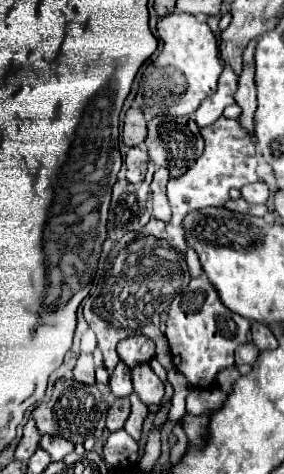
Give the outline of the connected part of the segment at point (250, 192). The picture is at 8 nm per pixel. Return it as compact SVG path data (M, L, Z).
M254 182L254 184L246 184L242 188L242 198L248 204L264 204L268 200L268 186L264 182Z

